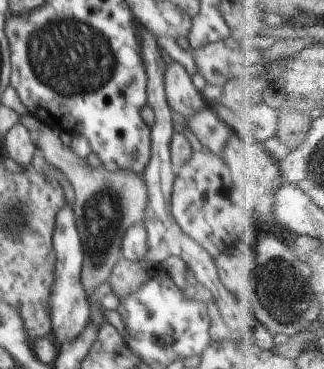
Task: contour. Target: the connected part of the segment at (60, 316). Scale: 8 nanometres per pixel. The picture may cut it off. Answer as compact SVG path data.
M67 202L56 214L52 243L56 256L56 279L52 286L52 295L50 296L50 315L52 316L53 330L51 336L59 346L59 344L70 341L81 333L92 316L90 311L91 303L88 301L81 284L80 274L83 264L82 242L76 227L73 205L71 206Z

